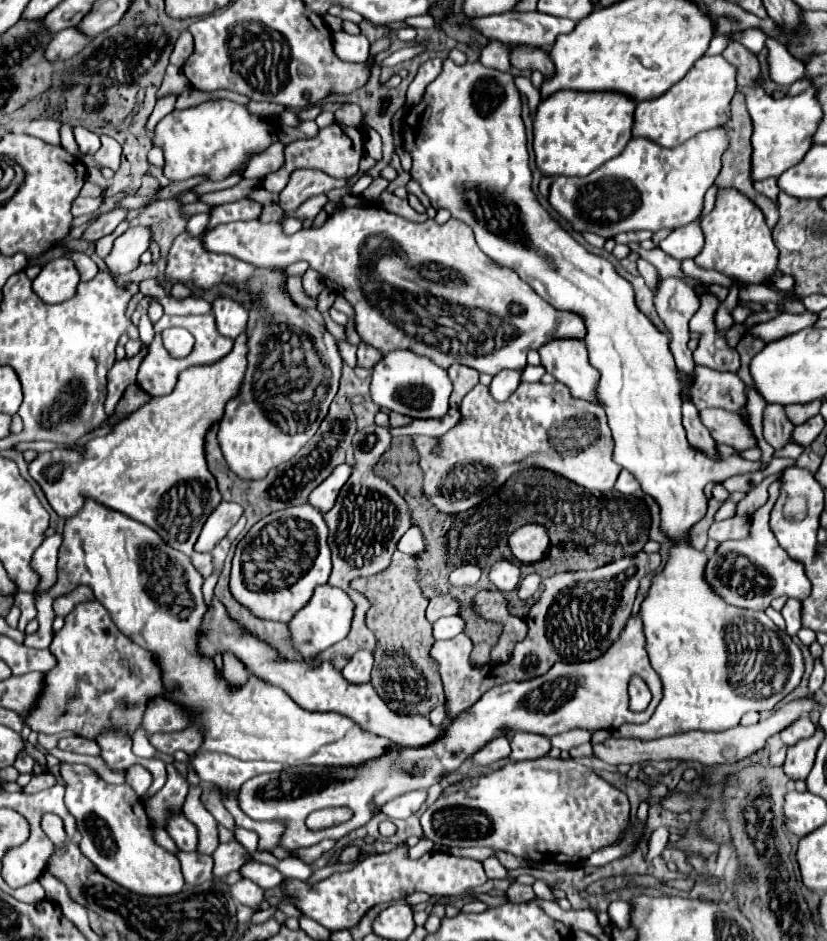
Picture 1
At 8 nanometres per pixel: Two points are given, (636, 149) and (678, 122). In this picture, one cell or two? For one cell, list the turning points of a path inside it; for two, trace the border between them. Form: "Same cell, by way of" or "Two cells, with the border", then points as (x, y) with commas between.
Two cells, with the border (632, 138), (641, 137), (642, 139), (655, 142), (660, 147), (671, 149), (683, 145), (699, 132), (722, 127)

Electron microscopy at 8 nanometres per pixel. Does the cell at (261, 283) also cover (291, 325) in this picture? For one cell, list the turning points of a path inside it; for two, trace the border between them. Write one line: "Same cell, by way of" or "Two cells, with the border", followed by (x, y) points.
Same cell, by way of (277, 306)

